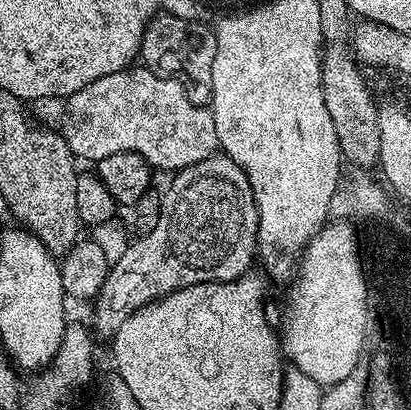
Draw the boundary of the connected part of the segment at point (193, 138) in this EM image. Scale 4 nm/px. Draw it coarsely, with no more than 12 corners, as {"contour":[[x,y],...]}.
{"contour":[[145,66],[65,97],[79,161],[175,174],[219,151],[209,107]]}

